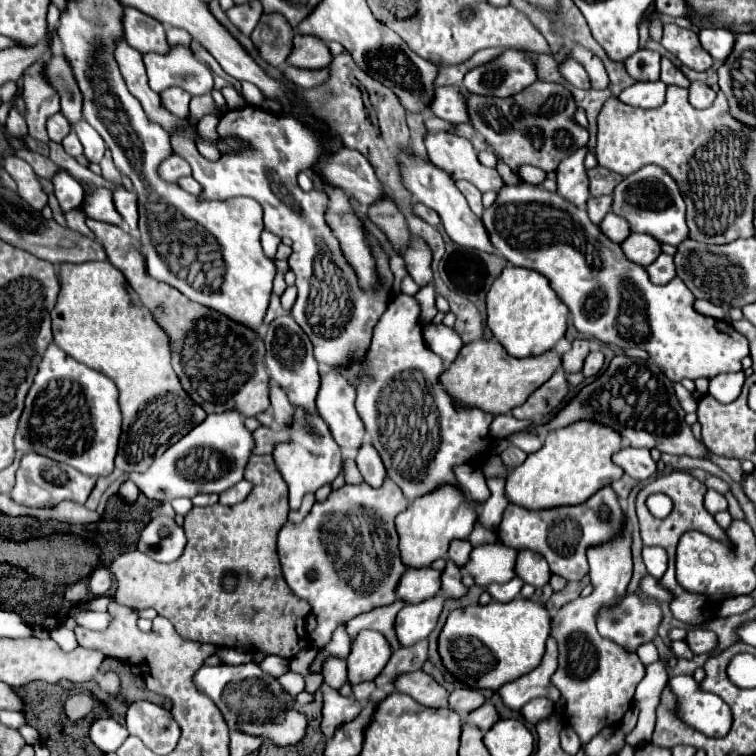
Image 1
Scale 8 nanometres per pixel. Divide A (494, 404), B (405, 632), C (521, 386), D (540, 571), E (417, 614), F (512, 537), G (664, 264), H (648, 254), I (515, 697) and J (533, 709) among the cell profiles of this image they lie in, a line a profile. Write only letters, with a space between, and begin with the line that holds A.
A C
B E
D
F
G
H
I
J

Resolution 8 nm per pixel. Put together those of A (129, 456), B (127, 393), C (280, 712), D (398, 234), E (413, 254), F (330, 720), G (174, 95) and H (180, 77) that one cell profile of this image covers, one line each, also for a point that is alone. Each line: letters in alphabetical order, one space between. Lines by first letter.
A B
C
D
E
F
G
H

